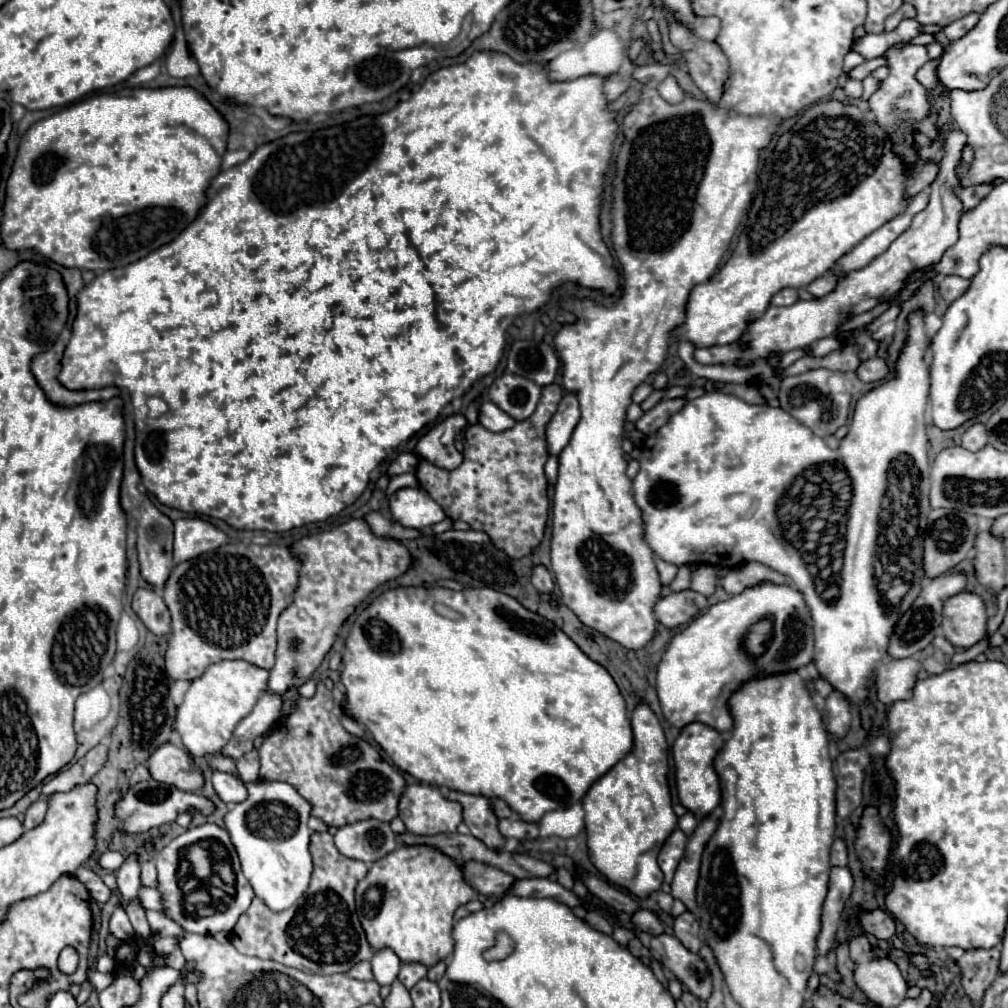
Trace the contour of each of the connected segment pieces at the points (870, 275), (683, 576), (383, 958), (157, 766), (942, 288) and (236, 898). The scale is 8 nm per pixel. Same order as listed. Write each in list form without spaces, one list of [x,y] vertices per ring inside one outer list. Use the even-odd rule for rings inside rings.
[[[953,128],[947,134],[945,140],[945,158],[941,160],[941,172],[937,176],[937,180],[931,184],[931,200],[929,206],[917,214],[913,218],[913,224],[909,226],[909,230],[905,230],[889,248],[887,252],[883,252],[881,256],[877,256],[869,266],[849,272],[841,284],[837,286],[837,290],[833,290],[831,294],[827,294],[821,300],[799,300],[793,306],[787,308],[779,308],[779,306],[769,306],[767,312],[763,314],[763,318],[759,318],[757,322],[751,322],[747,334],[739,340],[733,342],[729,346],[711,346],[711,348],[697,348],[695,350],[695,360],[701,364],[749,364],[755,362],[759,358],[767,358],[767,354],[771,352],[779,352],[785,354],[789,350],[795,348],[805,348],[809,344],[813,344],[815,340],[833,336],[835,328],[847,318],[847,314],[861,314],[871,310],[873,306],[877,306],[881,300],[899,294],[905,286],[907,286],[907,278],[917,272],[917,270],[925,270],[933,264],[937,264],[941,260],[941,254],[945,254],[945,250],[949,246],[953,246],[957,242],[957,226],[963,214],[963,202],[959,198],[959,190],[965,188],[969,182],[967,178],[957,174],[957,166],[961,164],[961,150],[967,146],[967,138],[965,132],[959,128]],[[741,342],[749,342],[749,350],[739,350]]]
[[[679,566],[679,572],[677,572],[675,580],[669,584],[671,590],[675,590],[675,592],[687,590],[689,584],[691,584],[691,570],[689,570],[689,566]]]
[[[383,948],[383,950],[375,952],[375,956],[371,958],[371,964],[373,964],[375,980],[381,986],[383,984],[391,984],[397,978],[399,968],[401,968],[401,960],[399,960],[399,956],[391,948]]]
[[[165,742],[165,746],[159,746],[149,756],[147,768],[157,782],[177,786],[185,792],[195,792],[203,786],[203,776],[189,764],[189,754],[171,742]]]
[[[945,276],[943,282],[939,284],[939,294],[945,298],[945,302],[953,302],[957,300],[961,294],[965,294],[965,290],[969,288],[969,280],[961,278],[961,276]]]
[[[203,824],[189,828],[185,834],[173,838],[157,856],[157,888],[165,900],[165,914],[179,922],[187,932],[213,936],[215,932],[229,932],[237,924],[237,918],[245,914],[255,898],[249,880],[243,876],[237,852],[229,840],[229,832],[217,824]],[[205,856],[209,858],[209,874],[205,870]],[[225,866],[231,870],[231,878],[225,874]],[[189,882],[195,884],[189,894]]]

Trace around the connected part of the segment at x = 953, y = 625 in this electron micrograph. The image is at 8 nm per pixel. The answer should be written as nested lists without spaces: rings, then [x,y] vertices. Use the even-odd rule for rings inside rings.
[[[961,592],[943,606],[943,636],[957,648],[971,648],[985,636],[985,604],[977,594]]]

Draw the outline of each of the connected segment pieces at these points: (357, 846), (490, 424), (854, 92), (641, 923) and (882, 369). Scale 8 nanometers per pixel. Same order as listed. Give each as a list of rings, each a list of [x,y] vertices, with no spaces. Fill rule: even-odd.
[[[369,818],[339,828],[335,846],[343,856],[371,864],[397,848],[397,834],[389,822]]]
[[[485,400],[479,408],[479,424],[491,432],[505,432],[515,426],[515,420],[509,414],[505,414],[497,404]]]
[[[847,80],[847,84],[845,84],[845,96],[849,98],[849,100],[855,100],[855,98],[859,98],[861,94],[863,94],[863,86],[861,86],[861,80]]]
[[[639,910],[639,912],[633,916],[633,924],[635,924],[635,928],[639,928],[639,930],[643,930],[643,932],[647,932],[647,934],[653,934],[653,936],[665,932],[661,920],[659,920],[653,912],[649,912],[649,910]]]
[[[871,358],[859,364],[857,368],[857,376],[863,382],[881,382],[885,376],[889,374],[889,366],[883,358]]]

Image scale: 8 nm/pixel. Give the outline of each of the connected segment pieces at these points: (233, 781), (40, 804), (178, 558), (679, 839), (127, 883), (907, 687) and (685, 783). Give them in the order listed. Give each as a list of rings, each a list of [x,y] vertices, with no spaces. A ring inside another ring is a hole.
[[[219,770],[213,772],[213,788],[225,804],[243,802],[247,798],[247,790],[245,790],[243,782],[239,782],[235,776],[219,772]]]
[[[39,798],[35,804],[31,804],[31,808],[25,814],[25,822],[23,822],[25,830],[31,830],[31,828],[39,826],[45,818],[45,812],[47,812],[47,800],[45,798]]]
[[[183,518],[175,522],[173,560],[175,564],[191,560],[203,552],[215,550],[227,542],[227,536],[201,518]]]
[[[675,828],[659,852],[659,866],[665,874],[667,884],[671,884],[671,880],[673,880],[673,872],[681,860],[681,854],[685,852],[685,842],[687,842],[685,834],[679,828]]]
[[[129,856],[129,860],[123,862],[123,866],[117,870],[117,888],[121,892],[119,906],[127,908],[127,904],[137,898],[139,892],[139,862],[137,856]]]
[[[913,658],[905,660],[889,660],[875,670],[875,686],[877,700],[885,706],[891,706],[897,700],[905,700],[911,696],[911,688],[915,684],[915,676],[919,672],[919,662]]]
[[[699,722],[685,726],[673,744],[675,784],[677,784],[679,802],[697,818],[705,818],[705,814],[711,814],[721,804],[721,784],[719,784],[719,776],[713,770],[713,758],[717,756],[723,744],[725,740],[717,730]]]

